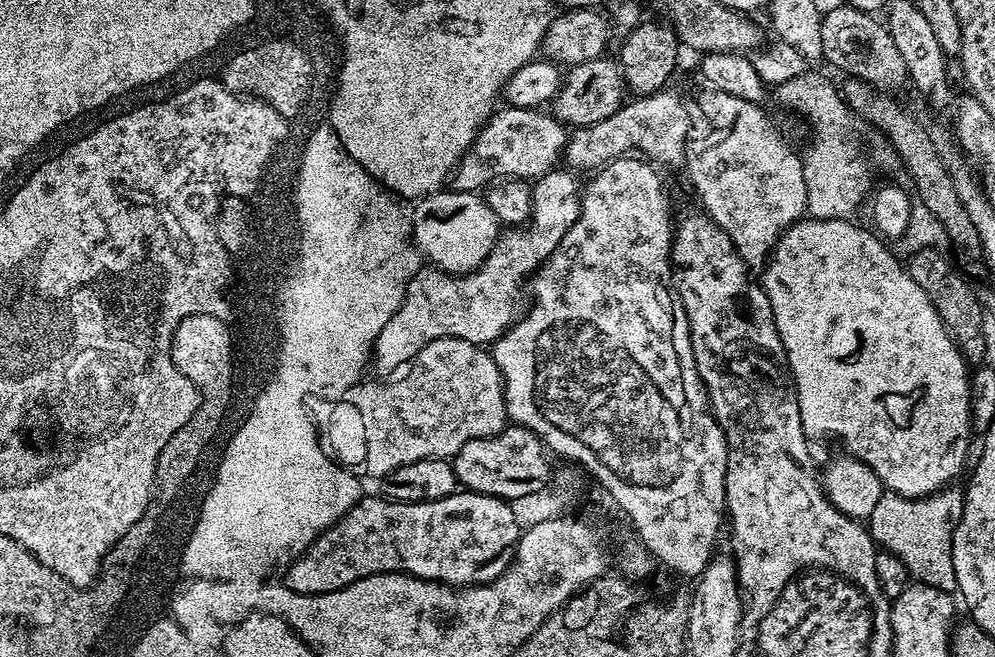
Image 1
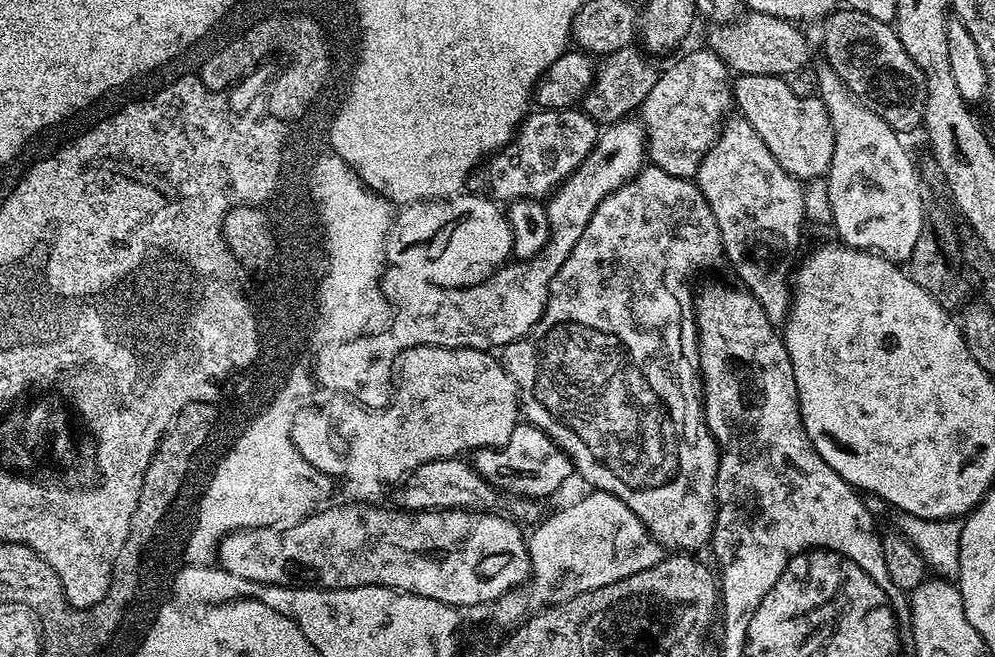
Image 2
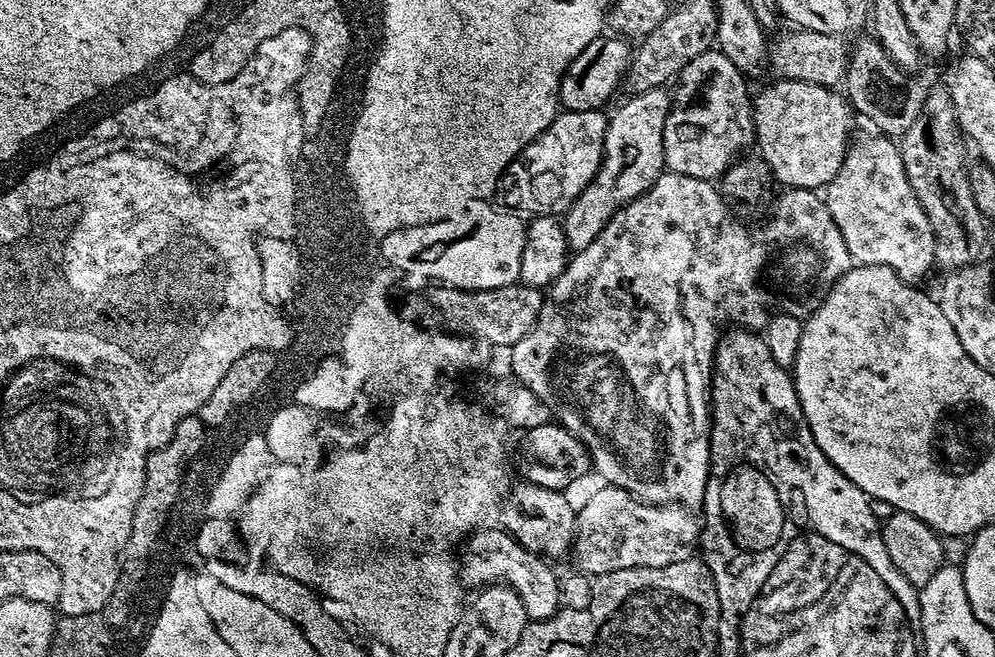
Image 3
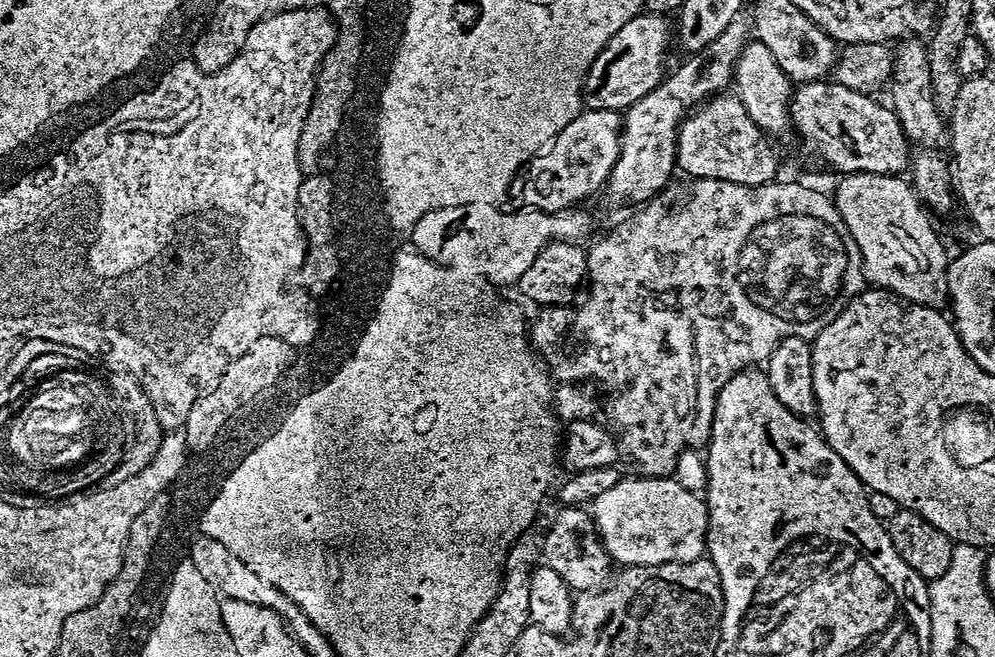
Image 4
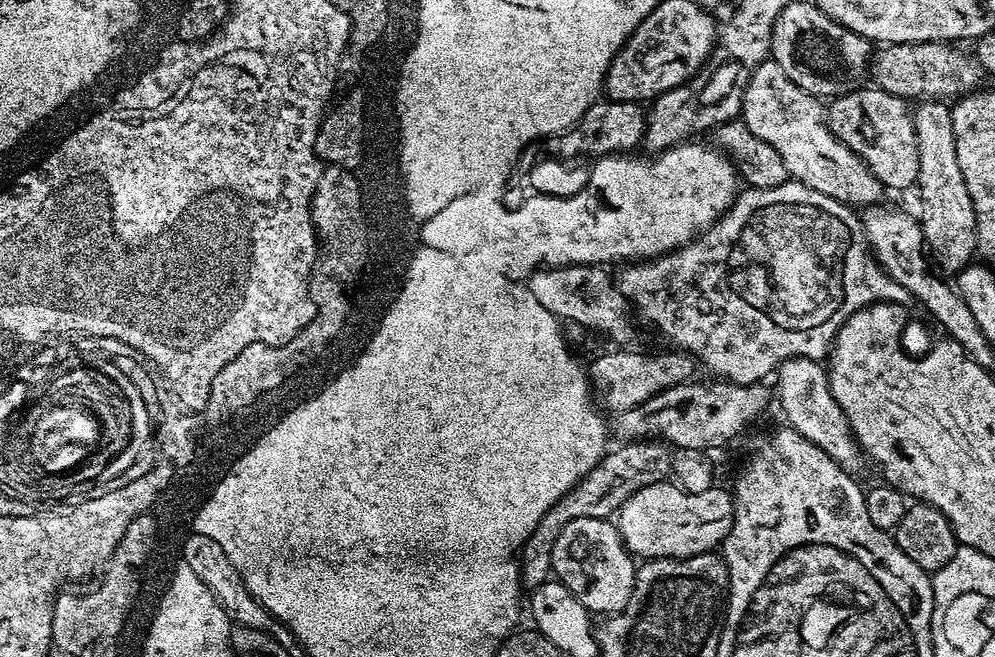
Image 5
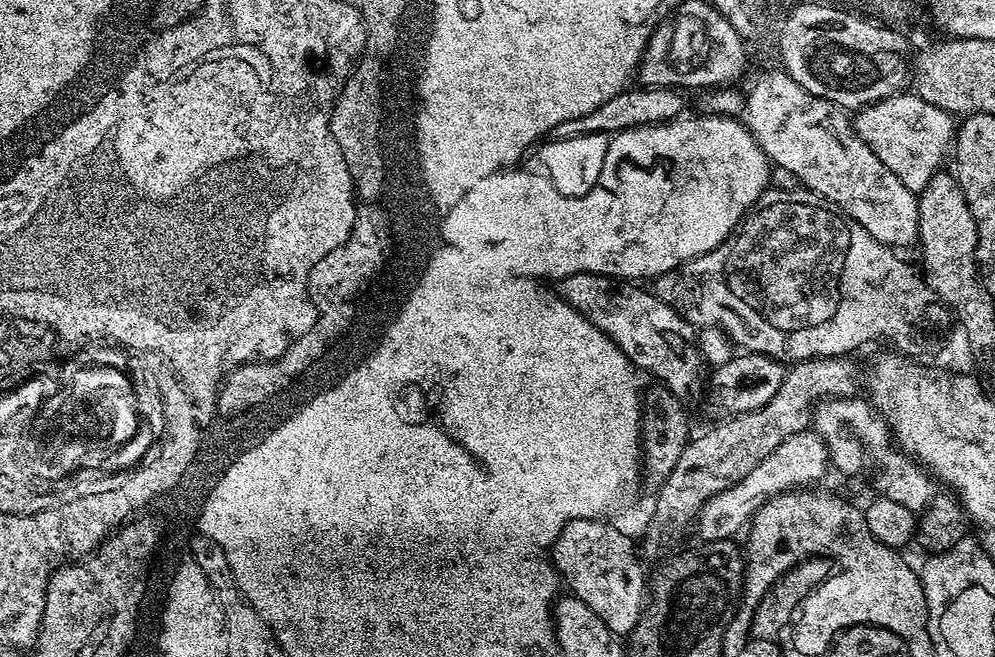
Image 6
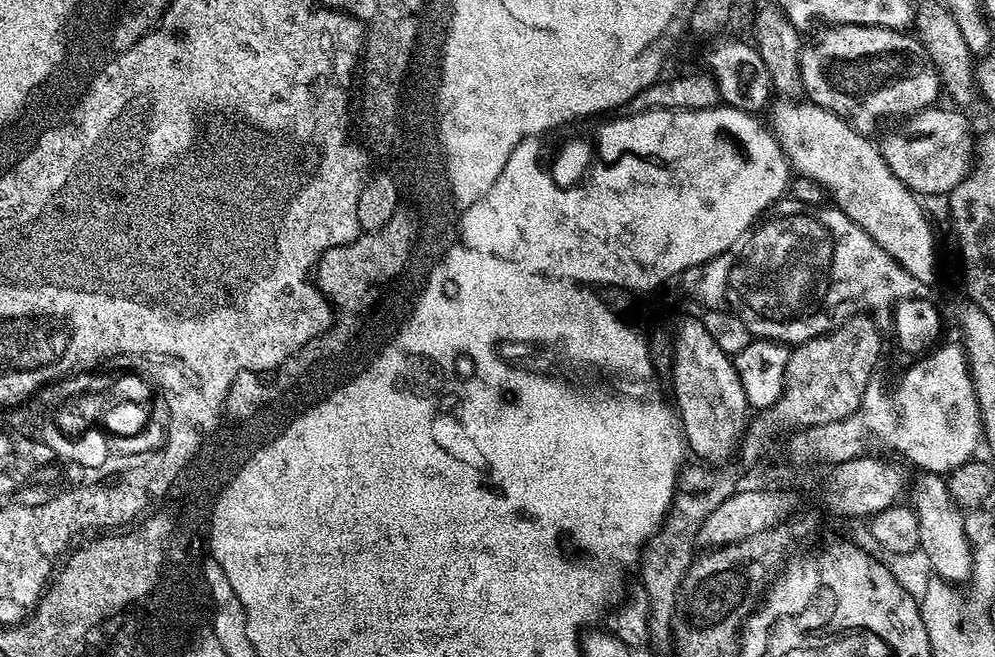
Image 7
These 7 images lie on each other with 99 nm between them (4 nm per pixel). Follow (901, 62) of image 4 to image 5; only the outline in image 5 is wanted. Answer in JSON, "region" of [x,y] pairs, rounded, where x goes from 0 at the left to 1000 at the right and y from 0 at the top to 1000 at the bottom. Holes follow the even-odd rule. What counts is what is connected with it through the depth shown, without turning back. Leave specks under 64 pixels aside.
{"region":[[[926,152],[920,160],[917,184],[923,210],[920,285],[925,286],[923,333],[929,358],[929,376],[942,409],[950,408],[956,417],[962,417],[976,403],[982,388],[981,327],[979,307],[975,307],[975,289],[971,289],[967,257],[963,253],[957,166],[948,152]]]}

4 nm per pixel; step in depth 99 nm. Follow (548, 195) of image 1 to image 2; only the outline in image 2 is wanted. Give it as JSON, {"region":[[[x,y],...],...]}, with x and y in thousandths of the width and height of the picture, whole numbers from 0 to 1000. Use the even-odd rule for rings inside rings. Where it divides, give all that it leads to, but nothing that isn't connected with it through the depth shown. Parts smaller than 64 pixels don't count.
{"region":[[[628,180],[620,189],[610,190],[600,205],[599,221],[593,234],[577,259],[567,279],[550,300],[551,336],[553,338],[553,362],[549,374],[537,393],[532,396],[516,394],[498,409],[495,420],[489,420],[484,429],[473,432],[470,438],[445,438],[425,426],[417,417],[406,420],[407,409],[399,405],[396,414],[388,419],[389,452],[397,460],[404,460],[404,484],[420,484],[420,524],[422,527],[444,527],[445,530],[484,530],[487,533],[506,533],[518,518],[523,518],[535,504],[535,498],[545,484],[551,458],[553,429],[561,411],[565,411],[565,399],[573,393],[573,381],[585,362],[585,350],[597,332],[597,320],[610,298],[617,295],[631,274],[637,272],[649,250],[648,193],[642,181]]]}

